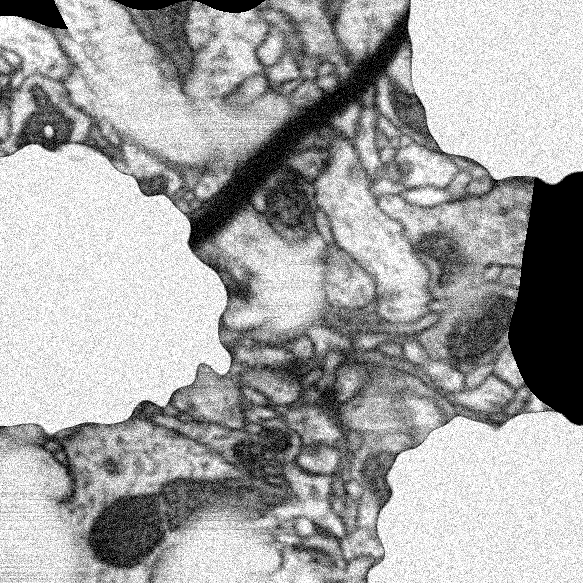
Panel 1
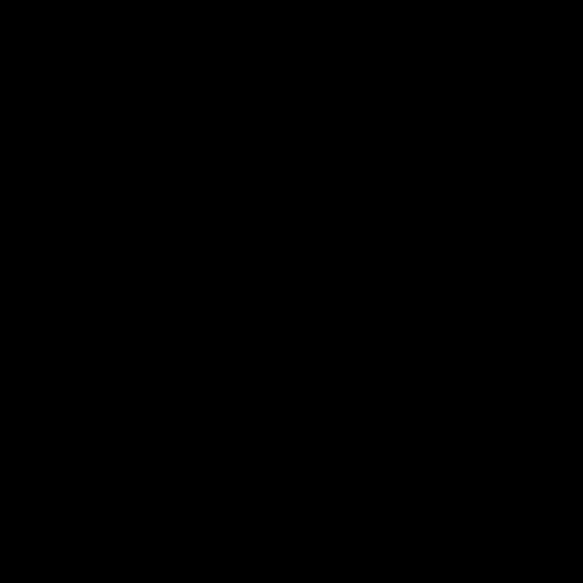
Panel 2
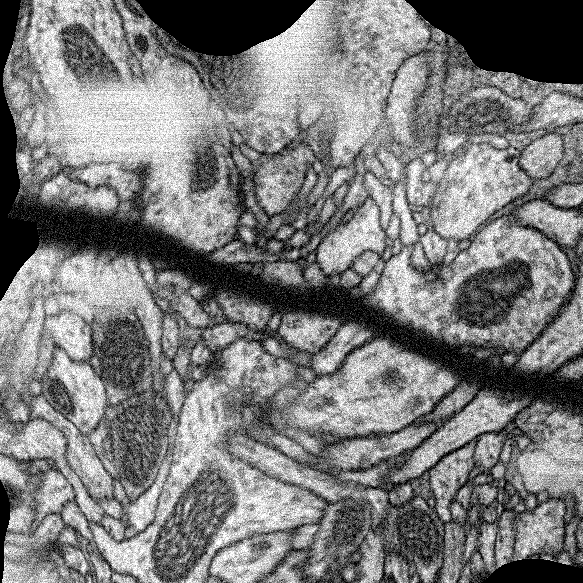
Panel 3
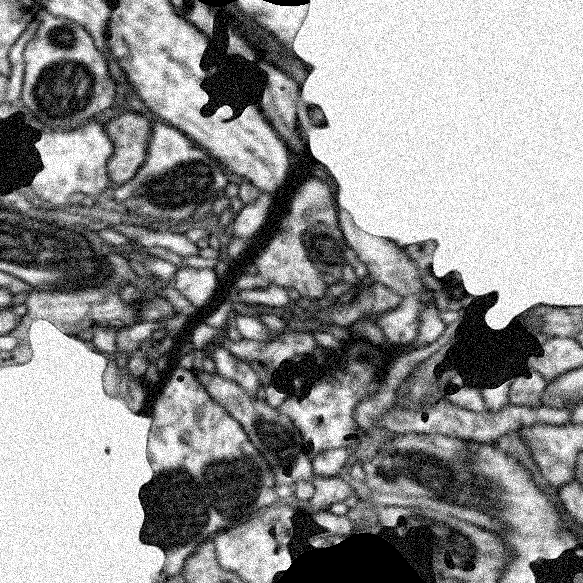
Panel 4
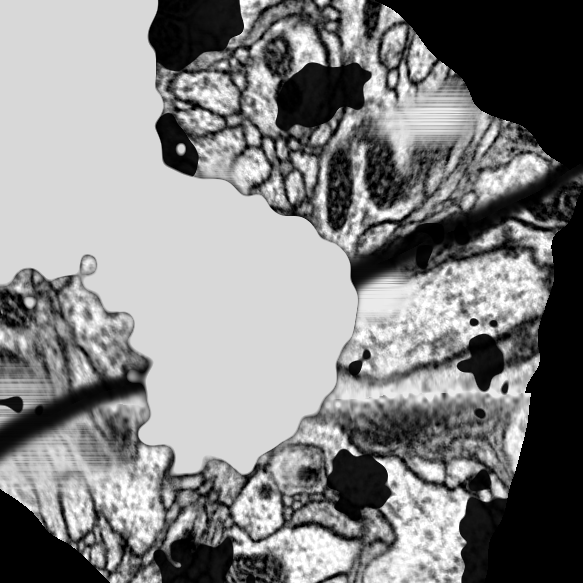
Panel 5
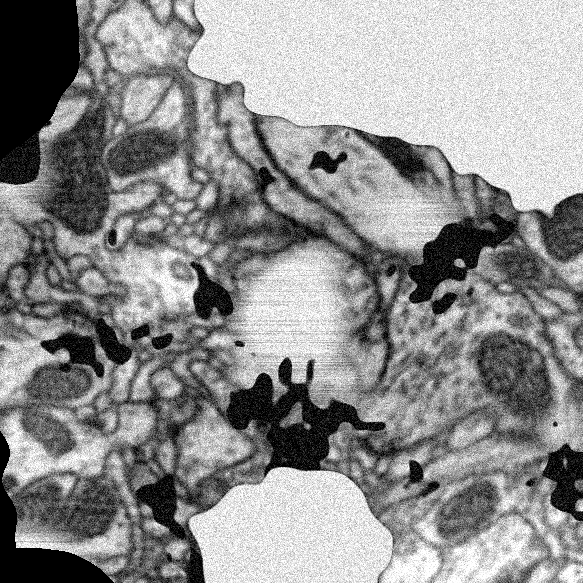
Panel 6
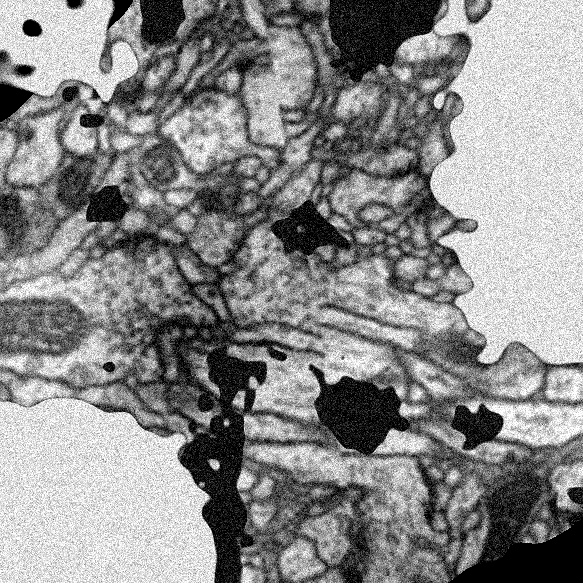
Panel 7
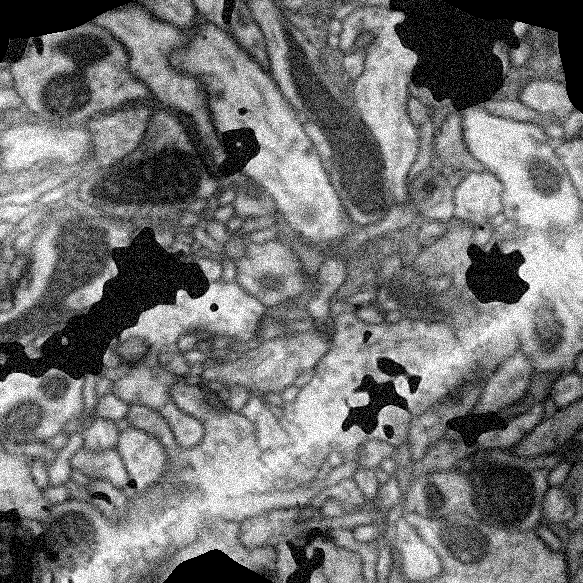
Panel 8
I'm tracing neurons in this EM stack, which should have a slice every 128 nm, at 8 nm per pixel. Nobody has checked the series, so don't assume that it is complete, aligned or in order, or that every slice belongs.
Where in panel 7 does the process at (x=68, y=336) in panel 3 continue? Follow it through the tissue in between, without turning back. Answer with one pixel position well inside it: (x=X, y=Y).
(x=79, y=135)

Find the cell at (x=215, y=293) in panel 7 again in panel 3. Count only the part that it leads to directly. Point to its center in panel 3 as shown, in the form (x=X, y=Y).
(x=274, y=347)

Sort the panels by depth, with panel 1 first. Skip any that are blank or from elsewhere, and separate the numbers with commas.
1, 4, 5, 8, 6, 7, 3

